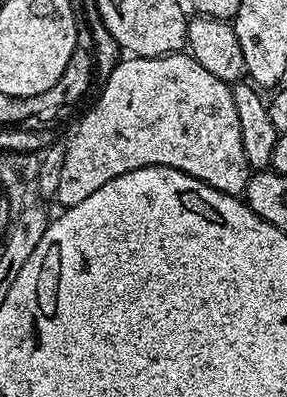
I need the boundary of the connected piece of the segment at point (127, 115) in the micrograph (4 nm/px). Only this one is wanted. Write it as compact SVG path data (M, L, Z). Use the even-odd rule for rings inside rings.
M180 51L169 56L122 58L101 87L98 101L79 122L74 137L66 144L56 197L63 209L76 206L76 202L84 202L88 194L96 194L104 182L120 178L120 174L152 166L187 172L229 196L241 197L245 193L252 170L248 166L248 158L244 158L244 141L240 139L240 117L236 115L234 93L227 81L204 70L194 56Z

